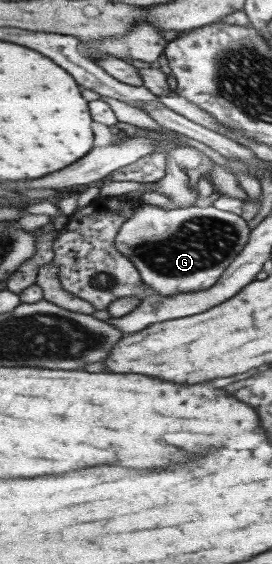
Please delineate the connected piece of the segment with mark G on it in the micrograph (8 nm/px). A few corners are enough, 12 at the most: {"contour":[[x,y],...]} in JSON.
{"contour":[[140,202],[118,252],[168,296],[208,289],[250,235],[214,206]]}

